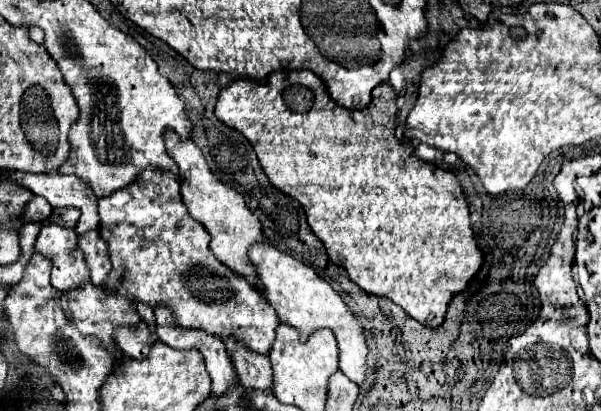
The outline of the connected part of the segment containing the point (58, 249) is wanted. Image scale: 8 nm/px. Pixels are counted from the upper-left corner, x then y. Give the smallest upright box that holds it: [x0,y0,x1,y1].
[36,224,90,290]

